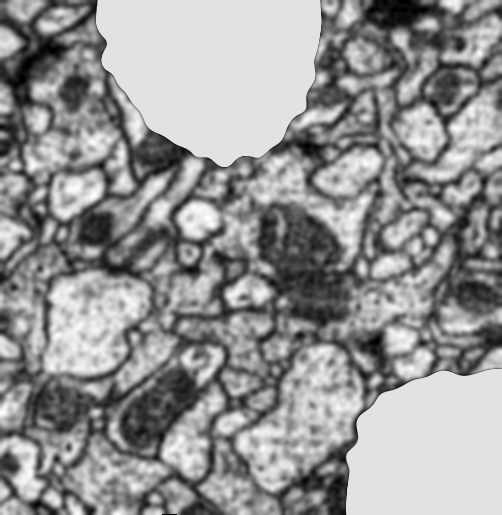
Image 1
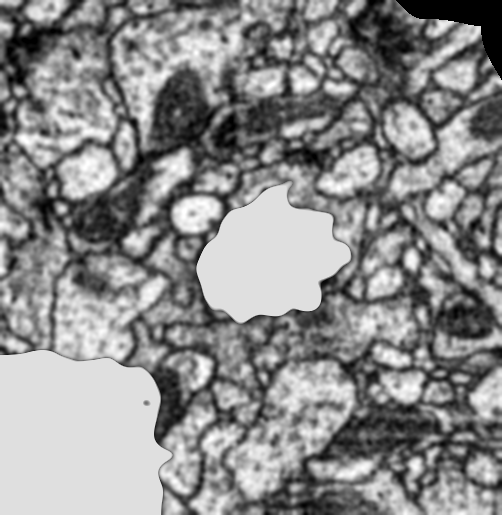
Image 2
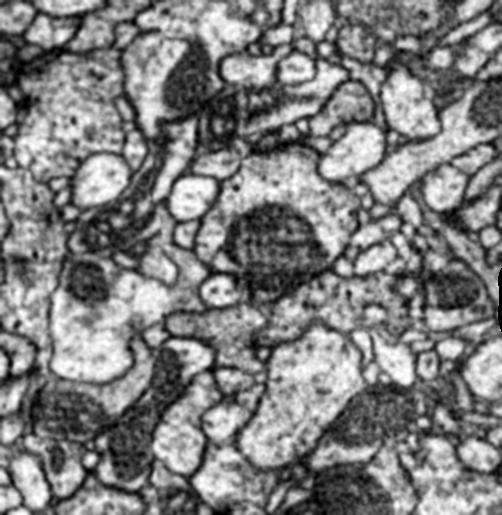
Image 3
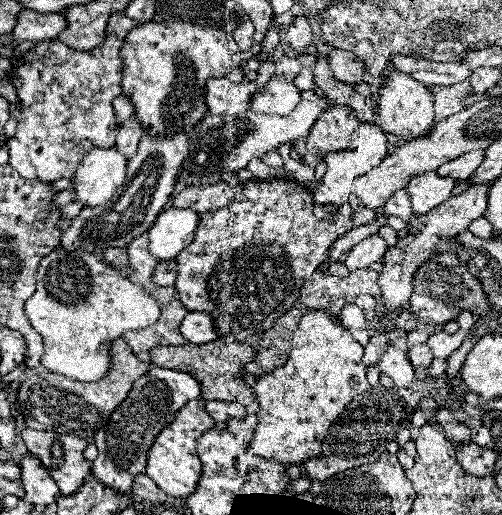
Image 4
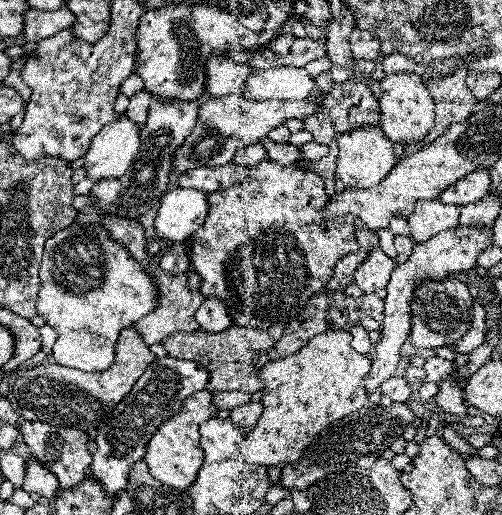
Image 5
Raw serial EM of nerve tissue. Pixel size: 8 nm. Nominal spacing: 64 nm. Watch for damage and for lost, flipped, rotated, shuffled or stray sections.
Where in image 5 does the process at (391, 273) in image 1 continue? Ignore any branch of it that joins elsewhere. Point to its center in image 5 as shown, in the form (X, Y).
(377, 273)

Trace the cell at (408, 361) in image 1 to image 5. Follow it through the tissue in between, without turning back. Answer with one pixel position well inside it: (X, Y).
(396, 387)

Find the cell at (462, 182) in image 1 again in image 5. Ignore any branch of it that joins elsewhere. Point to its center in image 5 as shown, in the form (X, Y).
(431, 217)

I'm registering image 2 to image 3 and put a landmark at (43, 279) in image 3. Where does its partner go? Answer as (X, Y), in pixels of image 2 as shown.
(43, 273)

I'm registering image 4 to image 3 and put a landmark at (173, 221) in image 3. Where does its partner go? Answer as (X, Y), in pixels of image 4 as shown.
(158, 256)

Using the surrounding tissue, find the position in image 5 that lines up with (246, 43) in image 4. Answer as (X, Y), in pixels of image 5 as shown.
(257, 26)

